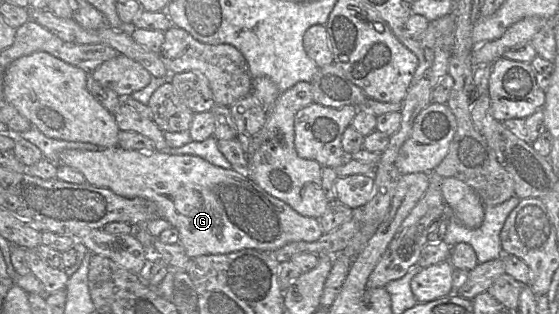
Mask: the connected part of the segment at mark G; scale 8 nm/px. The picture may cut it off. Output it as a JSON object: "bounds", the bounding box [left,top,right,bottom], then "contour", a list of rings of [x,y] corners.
{"bounds":[58,147,323,258],"contour":[[[110,147],[99,151],[65,149],[58,162],[81,172],[86,182],[96,187],[154,202],[158,216],[177,230],[178,242],[189,258],[242,249],[270,252],[291,242],[314,242],[323,235],[319,219],[300,215],[266,193],[248,175],[215,166],[199,156]]]}

